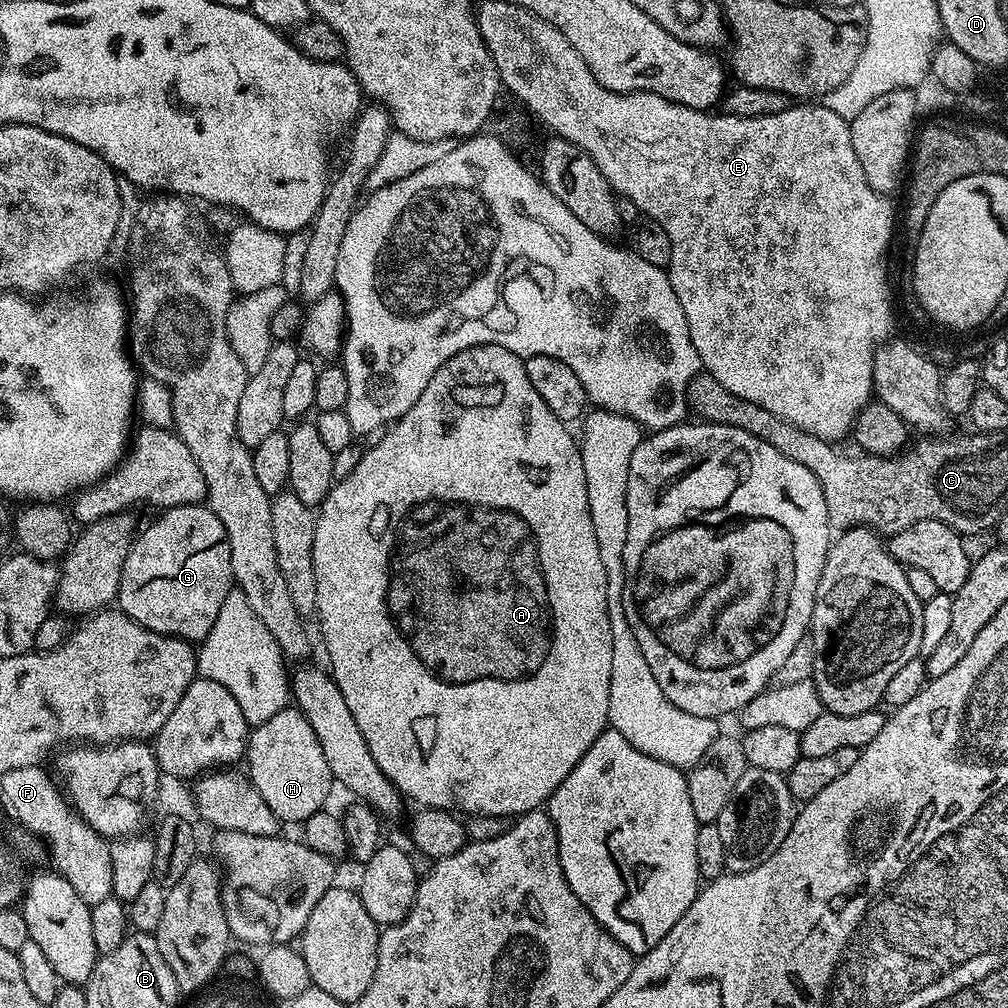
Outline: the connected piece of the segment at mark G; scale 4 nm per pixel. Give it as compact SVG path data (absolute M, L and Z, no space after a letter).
M204 504L169 508L157 516L160 517L144 533L141 531L133 539L120 579L118 607L131 620L158 634L176 636L189 642L202 642L218 619L218 610L222 610L226 594L234 588L228 535L212 509Z

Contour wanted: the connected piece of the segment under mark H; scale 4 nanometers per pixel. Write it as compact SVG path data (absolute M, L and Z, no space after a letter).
M295 706L278 710L274 718L266 718L266 722L251 729L246 749L247 764L246 772L253 786L262 798L266 798L266 806L274 810L281 822L288 823L289 820L299 825L309 820L327 805L324 803L334 789L332 771L330 766L326 766L326 754L322 754L322 746L318 746L310 722L306 722Z

